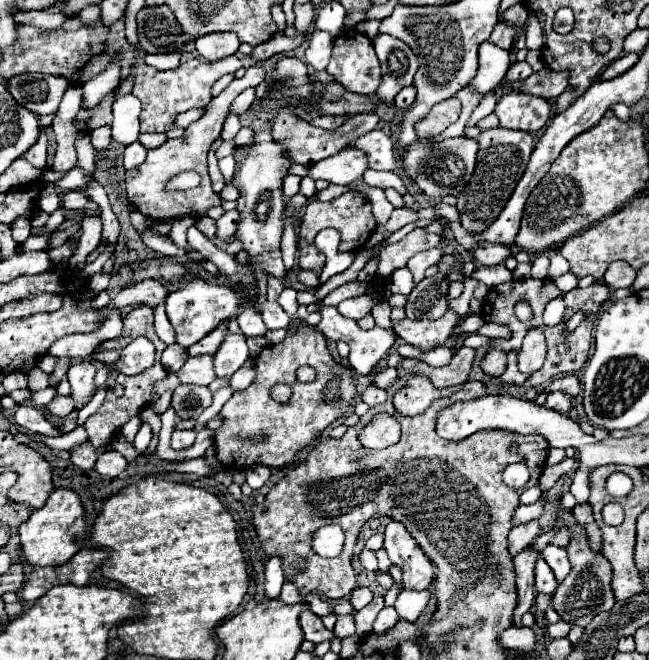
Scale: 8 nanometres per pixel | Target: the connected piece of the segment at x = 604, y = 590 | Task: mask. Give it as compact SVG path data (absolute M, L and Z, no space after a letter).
M555 501L555 507L557 507L555 517L569 529L569 533L573 533L573 541L567 547L569 561L571 561L573 569L565 577L565 581L559 583L559 587L557 587L555 595L553 595L553 607L561 615L563 621L567 621L571 625L585 627L585 625L589 625L589 621L593 621L593 617L597 613L609 611L615 605L615 595L613 595L613 589L611 589L613 571L611 571L611 563L605 559L605 555L595 553L591 549L589 537L585 533L585 527L575 521L573 513L567 511L567 509L561 509L561 501Z

